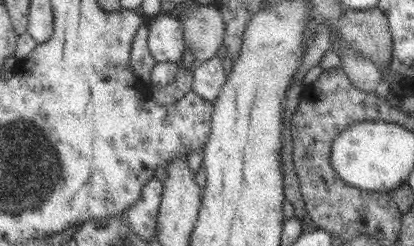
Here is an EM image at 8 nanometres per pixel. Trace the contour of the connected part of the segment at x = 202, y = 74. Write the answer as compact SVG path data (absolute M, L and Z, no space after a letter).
M214 56L198 63L193 68L190 90L213 103L226 78L226 73L220 65L220 59Z

